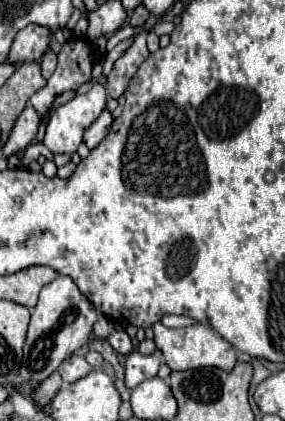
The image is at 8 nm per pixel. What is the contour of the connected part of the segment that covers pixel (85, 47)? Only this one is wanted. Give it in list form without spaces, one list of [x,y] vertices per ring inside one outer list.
[[[86,37],[70,39],[62,45],[54,75],[48,79],[44,89],[36,91],[30,97],[30,103],[34,105],[38,115],[44,115],[44,111],[52,105],[58,93],[74,91],[78,85],[90,81],[92,65],[94,65],[92,53],[94,53],[94,47]]]

